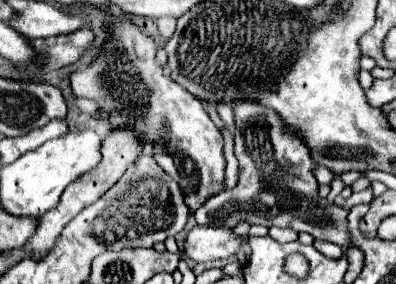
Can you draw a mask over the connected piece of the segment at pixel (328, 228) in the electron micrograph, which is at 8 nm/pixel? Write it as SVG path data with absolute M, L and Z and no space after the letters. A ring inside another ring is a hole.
M235 100L231 102L231 108L235 112L235 158L239 162L239 180L235 188L209 198L193 214L195 222L199 226L215 228L233 228L241 222L249 222L251 226L291 228L295 232L307 232L315 240L339 244L343 250L351 246L347 230L349 211L319 198L319 184L313 174L317 162L311 158L311 148L299 132L287 126L277 112L257 100ZM263 192L269 192L273 198L261 198ZM257 204L261 204L261 208L257 208Z

